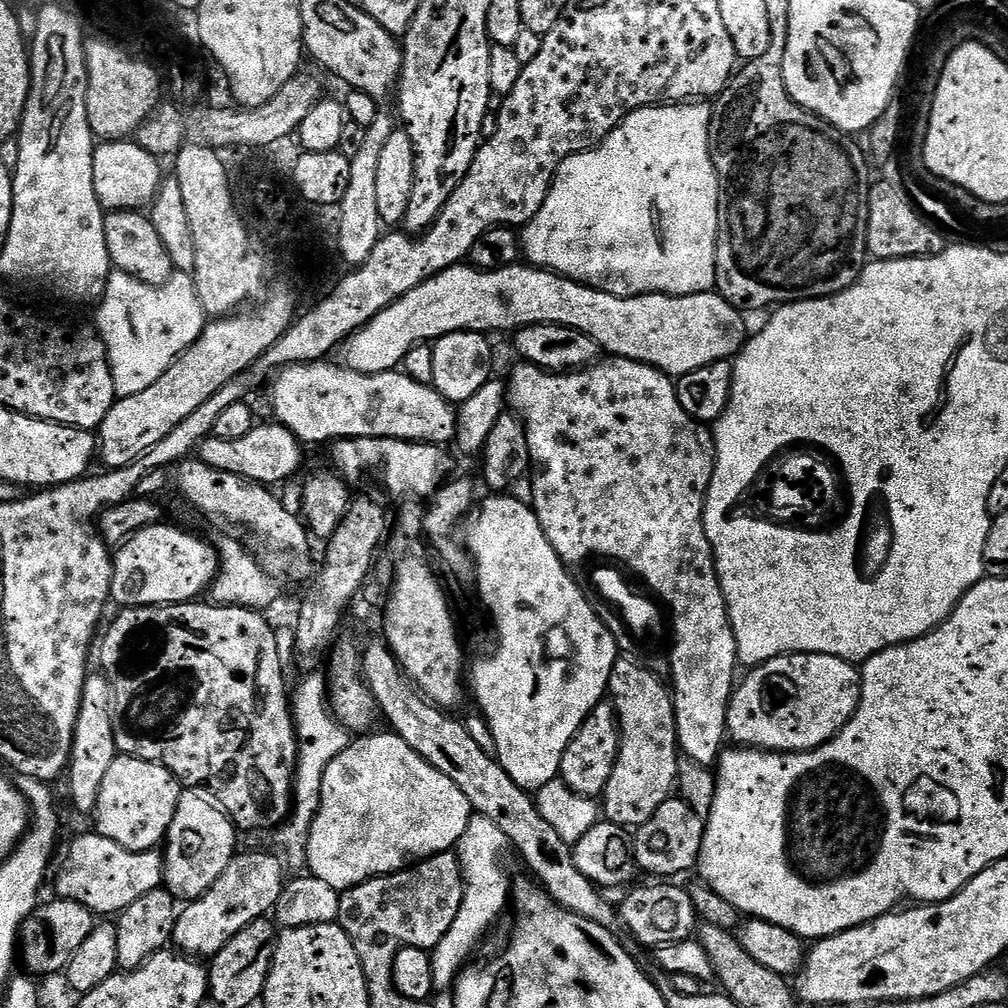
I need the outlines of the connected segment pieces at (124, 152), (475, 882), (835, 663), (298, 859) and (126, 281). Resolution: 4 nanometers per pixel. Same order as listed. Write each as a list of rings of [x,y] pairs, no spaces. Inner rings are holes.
[[[131,139],[100,142],[94,148],[94,190],[101,208],[113,212],[144,210],[160,193],[161,161]]]
[[[473,814],[469,818],[465,833],[462,834],[458,843],[458,855],[460,863],[464,869],[464,897],[462,898],[462,910],[458,910],[458,918],[454,918],[454,923],[450,925],[450,930],[438,942],[438,946],[431,949],[432,969],[434,970],[434,989],[437,993],[444,992],[455,985],[461,972],[465,971],[468,959],[472,956],[472,951],[476,948],[476,943],[488,932],[488,927],[499,918],[504,912],[504,907],[510,904],[510,875],[506,869],[500,865],[500,855],[504,852],[504,847],[509,847],[509,840],[490,818]]]
[[[794,652],[791,656],[775,656],[764,664],[755,665],[748,677],[741,679],[735,685],[732,693],[732,701],[728,704],[728,730],[727,735],[732,736],[737,745],[745,748],[762,748],[766,752],[808,752],[812,748],[822,746],[828,740],[832,740],[850,722],[850,718],[856,713],[856,707],[860,704],[861,673],[857,665],[851,660],[834,658],[830,654],[810,654],[809,652]]]
[[[308,674],[303,679],[300,689],[294,692],[290,700],[298,749],[294,781],[294,807],[288,813],[288,819],[279,825],[278,831],[275,833],[277,842],[284,847],[282,856],[289,869],[305,867],[308,835],[320,809],[320,791],[322,790],[322,778],[326,774],[326,766],[330,762],[334,762],[334,758],[338,758],[338,754],[342,754],[342,750],[346,750],[350,743],[348,729],[343,728],[330,711],[325,677],[320,677],[320,674]]]
[[[113,271],[99,301],[100,313],[94,321],[108,351],[110,370],[117,397],[142,394],[146,386],[154,386],[162,374],[199,338],[206,323],[206,313],[198,298],[196,281],[187,272],[176,272],[162,286],[150,286],[130,278],[130,274]]]

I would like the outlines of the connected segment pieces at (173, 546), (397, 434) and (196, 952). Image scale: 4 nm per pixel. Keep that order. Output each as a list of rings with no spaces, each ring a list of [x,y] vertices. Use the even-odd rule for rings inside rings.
[[[161,522],[138,530],[115,549],[111,599],[124,608],[151,604],[187,604],[209,591],[218,571],[218,552],[204,540]]]
[[[317,362],[315,364],[295,364],[289,368],[282,368],[275,373],[272,384],[272,412],[277,421],[283,424],[285,428],[290,429],[296,435],[296,439],[308,444],[324,444],[335,442],[337,440],[346,440],[357,436],[381,436],[384,440],[411,440],[413,442],[423,442],[425,444],[447,445],[447,440],[457,435],[458,432],[458,412],[453,405],[449,404],[446,398],[442,398],[442,394],[438,394],[431,384],[424,384],[422,381],[416,381],[407,375],[403,370],[393,370],[391,372],[379,372],[378,374],[362,374],[350,370],[346,366],[339,363],[328,364],[332,362]]]
[[[243,852],[232,857],[230,866],[226,866],[226,870],[222,870],[222,878],[218,878],[218,882],[214,882],[214,886],[210,886],[210,890],[206,890],[206,894],[202,894],[196,900],[187,901],[180,908],[180,917],[174,926],[172,944],[181,953],[192,958],[217,956],[226,946],[226,942],[230,942],[230,938],[234,938],[234,934],[238,934],[243,928],[250,926],[250,922],[265,919],[275,909],[286,883],[285,861],[279,855],[271,856],[268,852]]]

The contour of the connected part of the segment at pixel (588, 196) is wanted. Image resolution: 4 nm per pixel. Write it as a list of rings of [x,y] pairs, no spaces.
[[[685,102],[665,104],[651,108],[640,108],[630,112],[628,117],[617,126],[597,146],[585,152],[574,154],[560,163],[556,177],[552,179],[552,188],[542,210],[522,228],[522,256],[529,265],[547,268],[557,272],[567,280],[577,280],[579,284],[588,284],[603,292],[613,292],[616,296],[647,296],[650,292],[663,292],[666,296],[689,296],[695,292],[710,292],[716,288],[716,245],[722,235],[722,176],[710,147],[708,131],[713,131],[714,116],[704,102]]]

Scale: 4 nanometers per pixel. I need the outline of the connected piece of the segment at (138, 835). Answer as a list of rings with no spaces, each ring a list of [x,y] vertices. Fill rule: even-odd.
[[[117,755],[109,772],[106,773],[106,779],[102,781],[102,790],[98,790],[98,802],[94,813],[95,831],[101,836],[110,838],[110,842],[118,842],[118,846],[126,846],[126,850],[153,851],[157,846],[165,843],[168,827],[174,818],[174,810],[180,801],[181,791],[180,781],[176,780],[174,774],[161,764],[139,760],[136,756]]]

